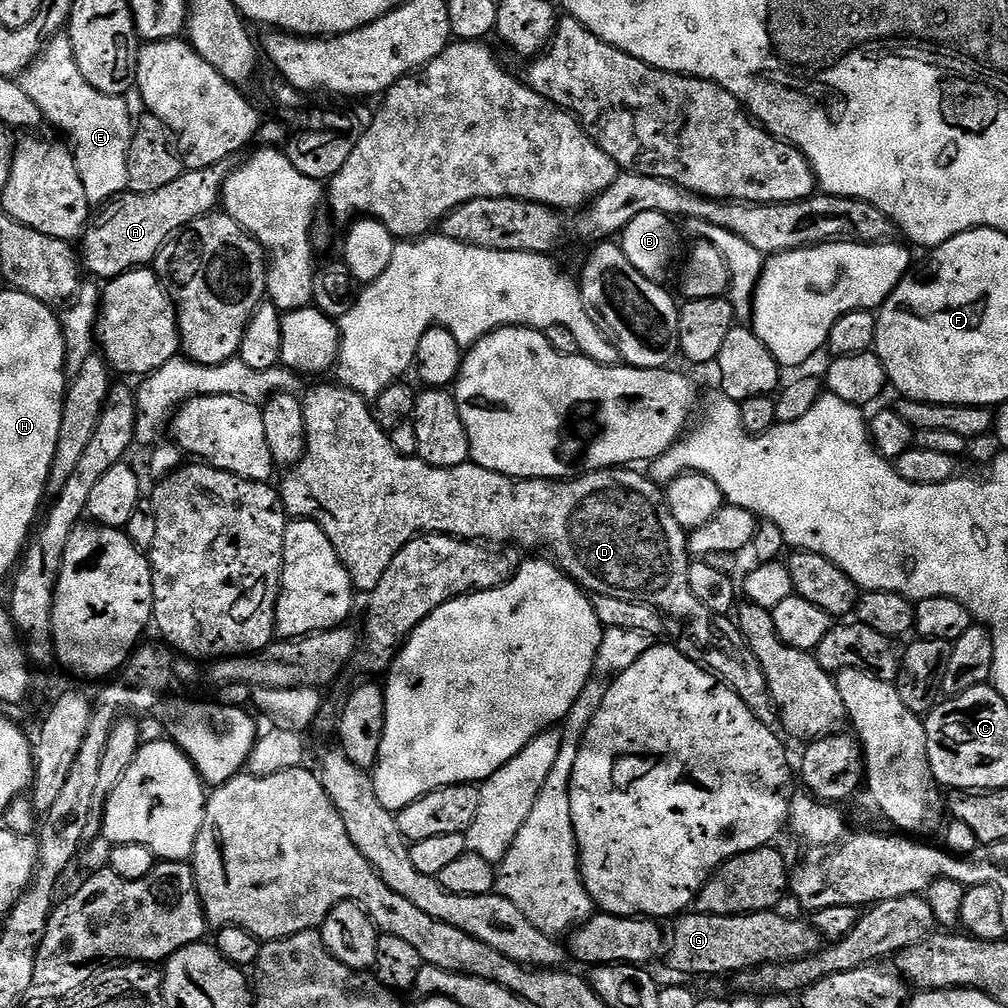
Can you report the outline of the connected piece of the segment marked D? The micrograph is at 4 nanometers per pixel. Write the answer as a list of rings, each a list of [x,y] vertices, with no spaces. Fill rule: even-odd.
[[[339,382],[320,384],[317,388],[310,389],[308,393],[303,393],[302,399],[304,402],[304,417],[306,418],[306,450],[304,451],[304,457],[283,473],[284,481],[278,484],[280,501],[283,502],[284,510],[288,513],[289,517],[298,520],[312,520],[318,526],[322,526],[326,538],[330,538],[338,558],[346,566],[346,570],[352,579],[352,587],[357,593],[372,593],[378,586],[378,582],[382,582],[382,574],[386,574],[386,569],[390,566],[390,562],[394,562],[394,554],[398,554],[398,550],[402,550],[402,546],[409,544],[415,536],[439,534],[441,536],[459,536],[461,540],[473,542],[489,542],[488,540],[493,540],[496,543],[493,545],[515,546],[520,550],[525,550],[524,548],[545,548],[549,552],[545,553],[559,566],[560,571],[565,572],[571,580],[576,581],[581,588],[589,593],[597,596],[610,594],[614,598],[626,598],[627,600],[646,602],[650,606],[659,608],[665,617],[672,619],[673,616],[674,619],[688,624],[688,637],[682,642],[679,641],[678,644],[680,651],[685,652],[695,664],[702,665],[703,668],[720,677],[723,683],[734,690],[734,694],[738,694],[738,698],[742,698],[742,702],[746,702],[746,706],[750,706],[750,710],[754,714],[754,718],[758,718],[758,722],[762,722],[770,729],[777,727],[778,713],[772,702],[770,686],[766,680],[766,674],[762,674],[762,666],[758,662],[758,658],[754,658],[754,650],[750,650],[750,646],[746,642],[744,635],[740,633],[740,628],[736,624],[735,619],[728,616],[716,616],[706,606],[702,606],[702,602],[698,602],[698,598],[694,598],[694,590],[690,590],[690,574],[688,573],[688,565],[690,563],[690,553],[688,551],[689,533],[682,526],[678,526],[678,518],[674,518],[674,514],[670,514],[665,489],[657,484],[655,480],[645,475],[645,473],[644,477],[640,473],[640,470],[621,466],[619,468],[588,470],[585,471],[585,476],[576,474],[571,478],[562,480],[514,480],[511,476],[503,476],[494,470],[486,470],[482,466],[471,462],[462,466],[454,466],[453,468],[439,468],[438,466],[430,466],[425,460],[421,460],[415,455],[409,454],[409,456],[403,456],[392,445],[393,437],[385,432],[382,426],[378,426],[376,413],[370,407],[369,401],[365,397],[359,396],[354,390],[344,387],[343,384]]]

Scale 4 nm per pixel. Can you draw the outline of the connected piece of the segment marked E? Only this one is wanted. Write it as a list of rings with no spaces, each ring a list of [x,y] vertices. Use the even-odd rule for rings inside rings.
[[[67,34],[47,41],[43,52],[22,73],[18,82],[38,105],[38,110],[50,114],[51,119],[53,116],[57,126],[64,128],[65,134],[69,136],[67,139],[89,205],[103,206],[127,192],[128,155],[134,131],[132,108],[127,104],[127,99],[117,98],[114,94],[102,94],[102,90],[94,90],[94,86],[82,78],[82,70],[78,70],[78,62],[74,62],[74,46],[70,46]]]

